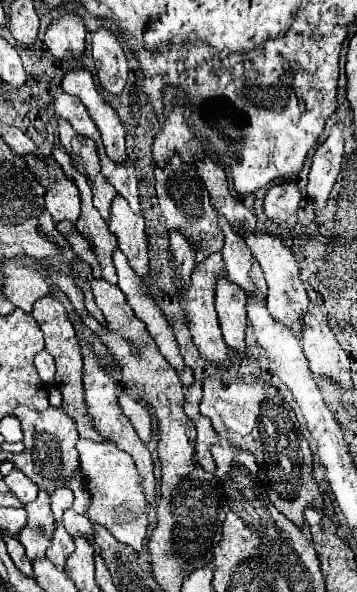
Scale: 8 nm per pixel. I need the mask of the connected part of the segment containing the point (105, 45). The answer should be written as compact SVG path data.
M99 29L91 37L91 45L99 85L109 93L119 95L127 81L127 59L121 41L117 39L115 33Z

